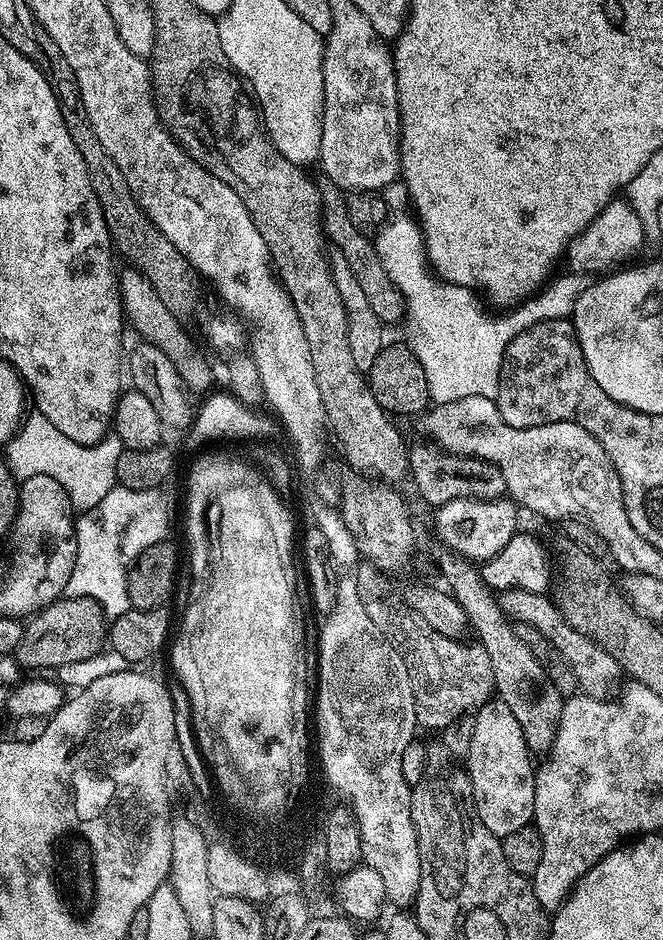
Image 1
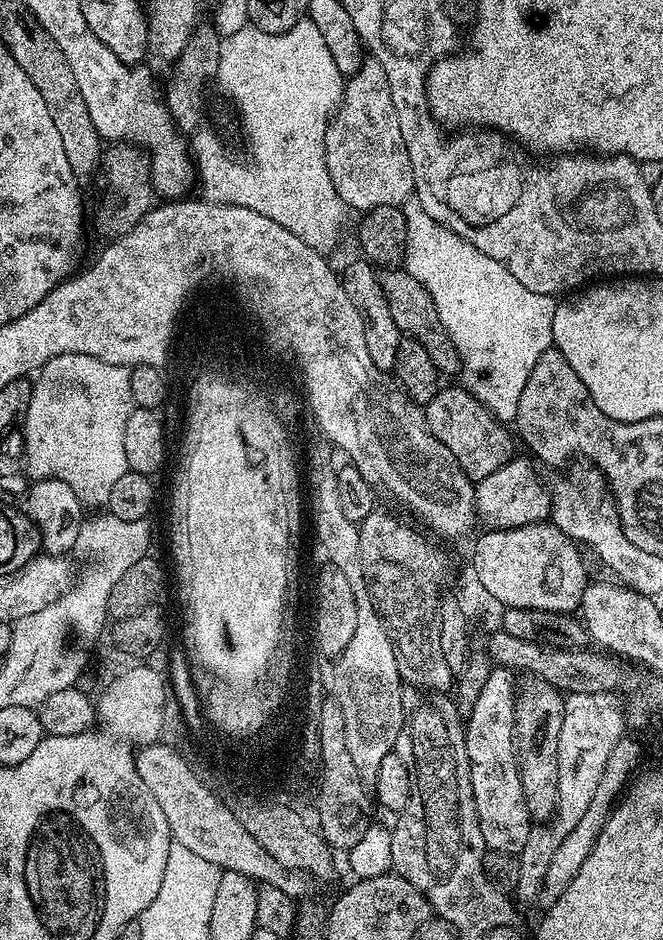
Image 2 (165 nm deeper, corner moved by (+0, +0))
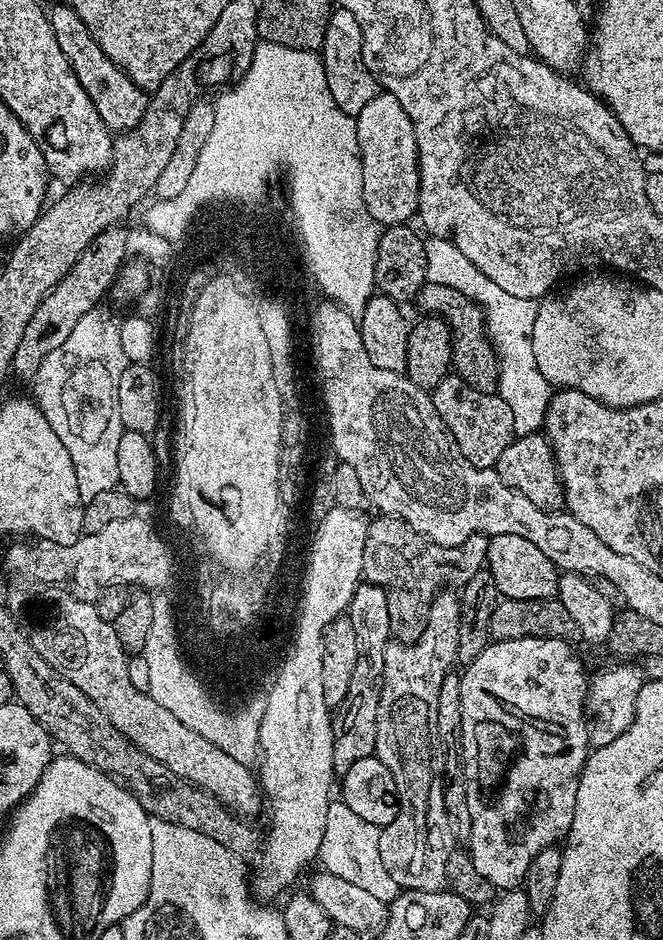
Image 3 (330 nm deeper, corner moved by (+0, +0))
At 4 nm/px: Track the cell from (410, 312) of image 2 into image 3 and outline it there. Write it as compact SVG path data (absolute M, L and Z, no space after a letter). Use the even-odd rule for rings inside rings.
M426 282L414 301L421 313L440 316L450 326L452 335L452 368L455 375L460 376L474 390L495 393L500 386L500 363L488 336L488 328L484 324L484 311L478 307L462 290L454 290L454 286L442 286Z

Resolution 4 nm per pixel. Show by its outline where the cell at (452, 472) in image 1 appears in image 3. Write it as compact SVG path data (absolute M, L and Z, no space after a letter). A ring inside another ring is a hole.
M455 374L442 378L430 395L442 422L446 422L450 434L454 434L454 442L458 442L458 450L466 454L466 459L479 468L495 468L498 458L502 458L502 450L506 450L516 436L514 414L504 399L499 394L474 390L474 386Z

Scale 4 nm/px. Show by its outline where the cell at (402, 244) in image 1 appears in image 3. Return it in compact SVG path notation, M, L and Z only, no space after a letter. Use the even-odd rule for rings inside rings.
M428 238L424 241L426 250L426 266L428 280L442 286L454 286L454 290L462 290L466 298L470 298L484 311L484 324L488 328L488 336L496 351L500 363L500 386L498 394L510 406L514 414L514 430L516 436L529 436L531 432L540 432L544 426L546 410L552 401L553 385L538 370L538 358L534 358L534 318L537 301L518 298L514 294L502 290L498 282L486 278L458 246L449 240Z

